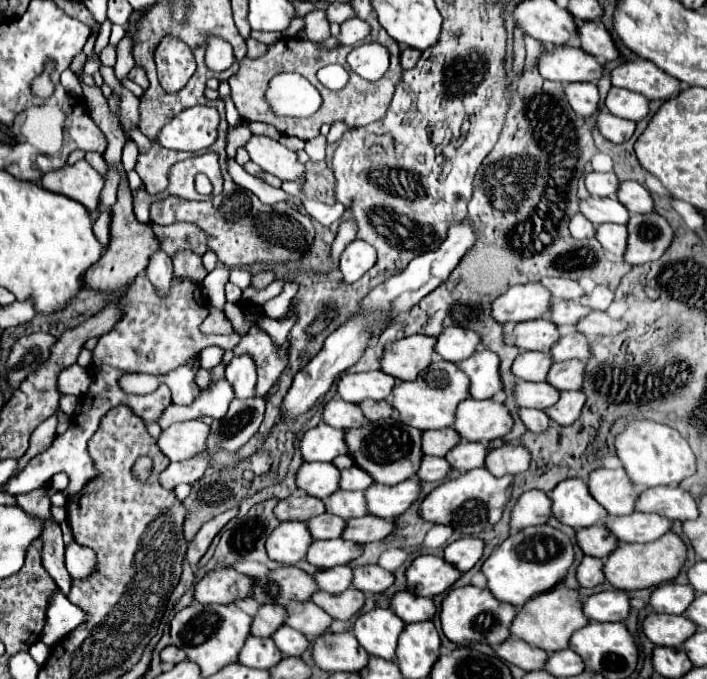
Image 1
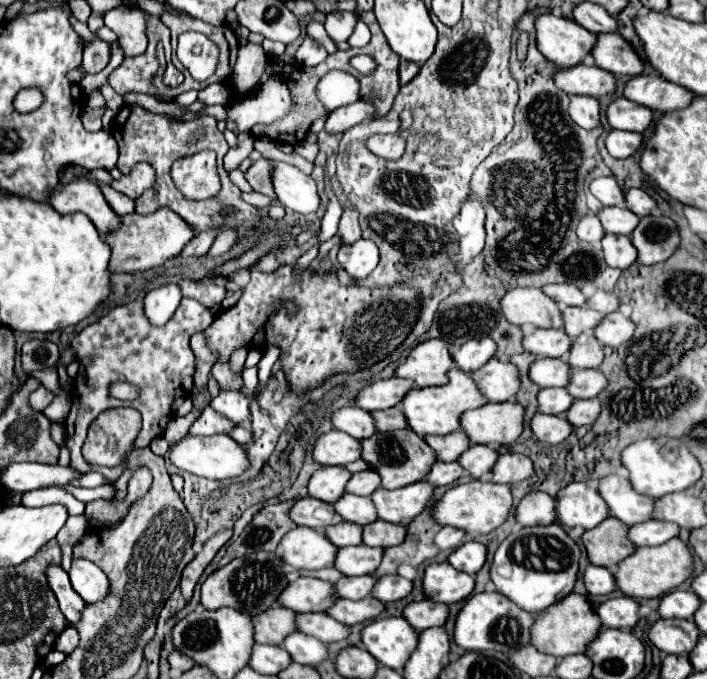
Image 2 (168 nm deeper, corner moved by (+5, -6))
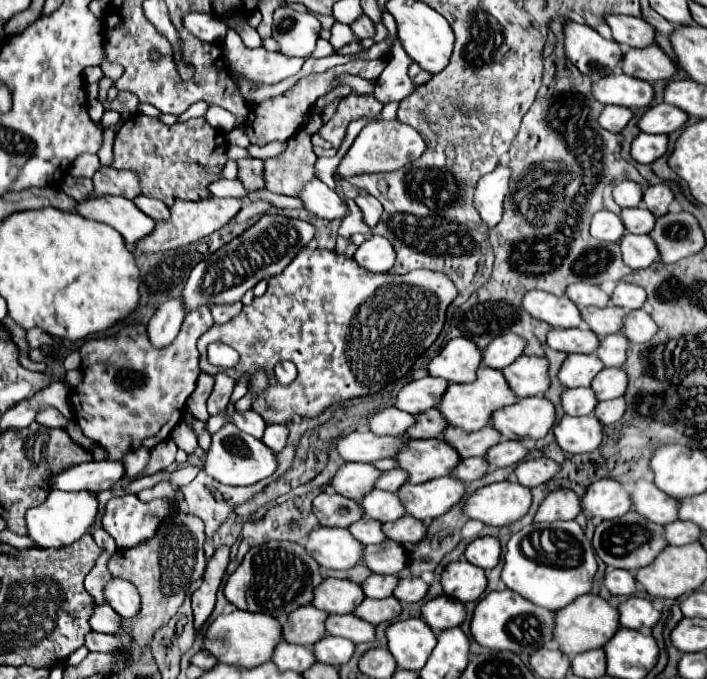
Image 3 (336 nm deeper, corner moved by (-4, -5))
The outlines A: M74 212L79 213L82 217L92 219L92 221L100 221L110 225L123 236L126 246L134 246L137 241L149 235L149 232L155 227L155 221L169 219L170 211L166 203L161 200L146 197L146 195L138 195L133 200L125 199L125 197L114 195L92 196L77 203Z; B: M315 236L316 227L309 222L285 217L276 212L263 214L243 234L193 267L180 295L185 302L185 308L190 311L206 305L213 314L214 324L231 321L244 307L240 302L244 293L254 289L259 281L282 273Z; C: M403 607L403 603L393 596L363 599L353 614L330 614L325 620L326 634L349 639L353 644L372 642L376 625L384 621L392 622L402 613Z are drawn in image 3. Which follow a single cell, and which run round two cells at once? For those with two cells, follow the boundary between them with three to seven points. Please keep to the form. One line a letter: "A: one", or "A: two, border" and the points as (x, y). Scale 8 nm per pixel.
A: two, border (132, 200), (142, 212), (154, 221)
B: two, border (239, 301), (210, 303), (208, 305)
C: two, border (352, 614), (364, 620), (375, 626)

